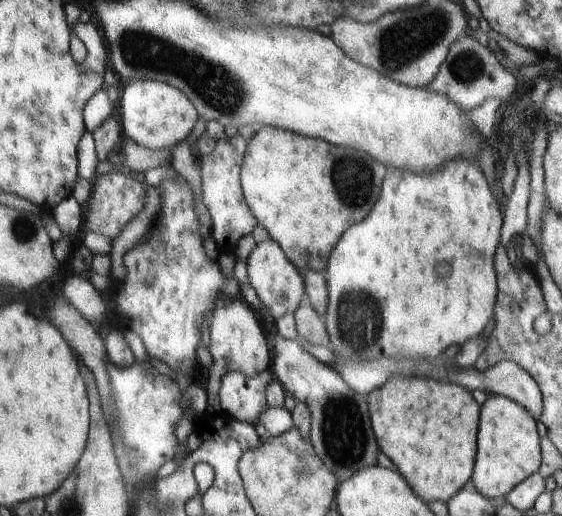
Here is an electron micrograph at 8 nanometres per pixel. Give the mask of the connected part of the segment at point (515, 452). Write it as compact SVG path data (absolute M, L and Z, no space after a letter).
M498 394L488 395L481 406L477 431L477 452L472 481L484 497L500 497L512 491L541 466L541 437L536 420L519 403Z

